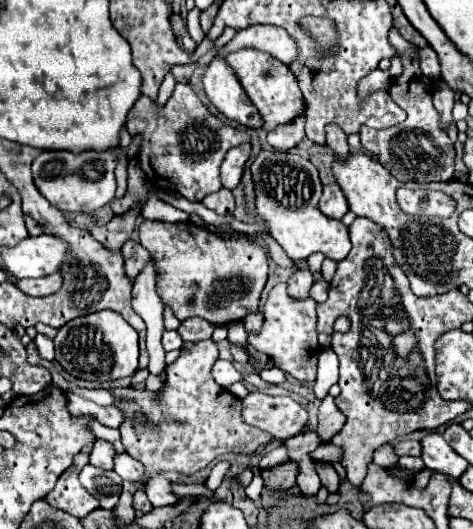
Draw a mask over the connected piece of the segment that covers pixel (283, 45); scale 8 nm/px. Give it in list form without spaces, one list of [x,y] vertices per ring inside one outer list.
[[[252,25],[252,27],[242,29],[226,47],[218,51],[216,57],[226,57],[242,47],[262,49],[274,55],[276,59],[284,61],[286,65],[290,65],[298,57],[296,41],[286,33],[286,29],[274,27],[274,25]]]

